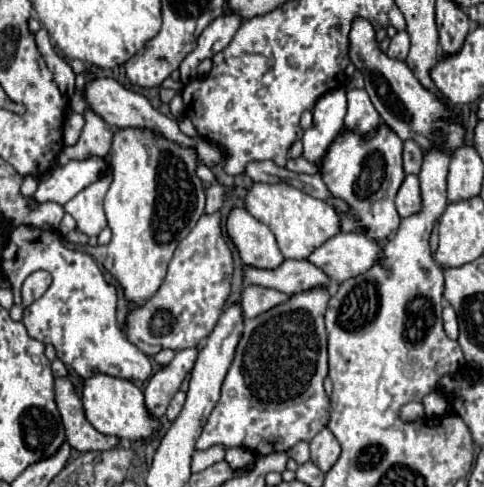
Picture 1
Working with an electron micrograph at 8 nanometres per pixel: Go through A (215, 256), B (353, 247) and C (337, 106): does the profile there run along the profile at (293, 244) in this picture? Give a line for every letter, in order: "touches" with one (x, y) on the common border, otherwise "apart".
A: apart
B: touches (322, 243)
C: apart

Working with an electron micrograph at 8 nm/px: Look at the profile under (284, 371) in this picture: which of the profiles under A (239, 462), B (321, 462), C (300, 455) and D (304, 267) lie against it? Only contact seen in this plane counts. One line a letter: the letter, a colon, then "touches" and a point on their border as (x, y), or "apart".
A: touches (243, 447)
B: touches (317, 433)
C: touches (297, 442)
D: touches (310, 288)

